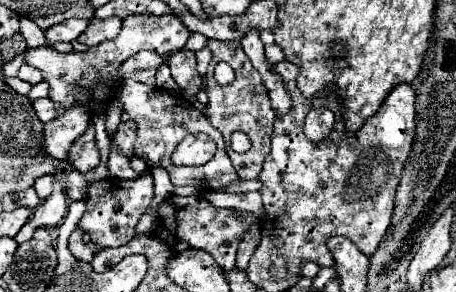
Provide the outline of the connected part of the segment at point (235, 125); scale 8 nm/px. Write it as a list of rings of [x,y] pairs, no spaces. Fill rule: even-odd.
[[[208,39],[206,47],[212,51],[212,61],[208,65],[208,73],[206,73],[206,93],[208,93],[208,107],[206,107],[206,117],[210,121],[212,127],[216,127],[226,143],[226,151],[232,159],[232,165],[238,173],[240,179],[258,179],[260,171],[262,171],[262,163],[264,157],[270,151],[270,135],[272,135],[272,123],[274,123],[274,111],[270,107],[270,99],[266,95],[266,89],[262,87],[262,77],[258,75],[258,71],[254,71],[250,59],[246,59],[246,53],[240,47],[240,41],[218,41],[218,39]],[[218,61],[226,61],[234,73],[236,73],[236,81],[232,85],[226,87],[218,87],[218,83],[214,81],[212,73]],[[234,131],[244,131],[250,141],[252,147],[246,153],[236,153],[230,149],[230,135]]]

